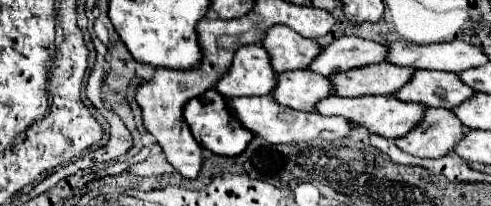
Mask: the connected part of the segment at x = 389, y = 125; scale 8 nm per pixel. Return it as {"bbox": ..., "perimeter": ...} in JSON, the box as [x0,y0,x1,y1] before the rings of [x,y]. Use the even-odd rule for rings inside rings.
{"bbox":[315,96,425,138],"perimeter":[[[327,96],[325,100],[319,100],[315,104],[315,110],[323,116],[343,116],[353,126],[361,126],[371,134],[383,138],[397,138],[397,136],[405,136],[405,132],[409,132],[409,128],[417,124],[415,120],[421,118],[421,112],[425,108],[421,108],[421,104],[405,104],[393,96],[359,96],[359,98]]]}

